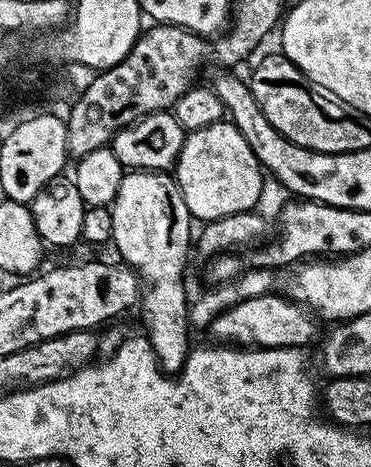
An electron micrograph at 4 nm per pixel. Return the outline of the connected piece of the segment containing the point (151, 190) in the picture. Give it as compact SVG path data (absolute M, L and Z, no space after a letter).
M129 171L118 186L118 194L111 205L114 218L114 234L112 244L120 251L119 259L136 272L142 285L142 306L144 304L144 324L148 327L146 339L154 350L161 372L175 374L181 372L188 361L190 345L188 345L188 309L190 296L184 293L184 267L188 264L188 247L194 244L194 217L186 206L180 193L180 187L167 171L146 172Z

